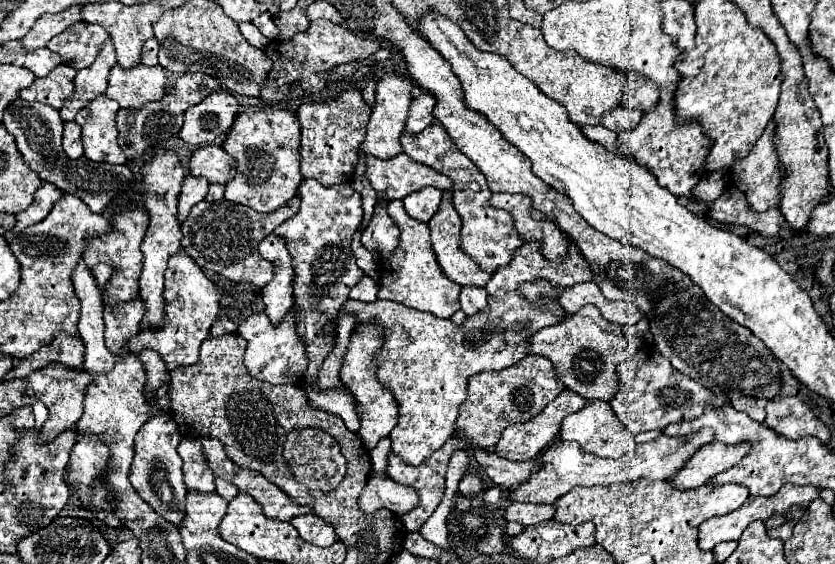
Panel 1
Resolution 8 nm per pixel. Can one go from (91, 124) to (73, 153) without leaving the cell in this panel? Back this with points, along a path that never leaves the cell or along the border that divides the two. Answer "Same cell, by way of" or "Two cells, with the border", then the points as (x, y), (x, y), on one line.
Two cells, with the border (74, 120), (81, 127), (81, 140), (84, 148), (83, 156)

